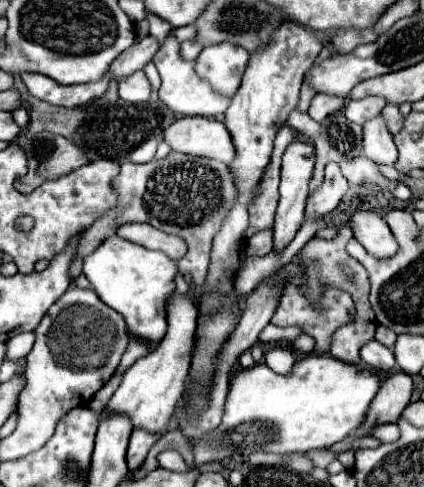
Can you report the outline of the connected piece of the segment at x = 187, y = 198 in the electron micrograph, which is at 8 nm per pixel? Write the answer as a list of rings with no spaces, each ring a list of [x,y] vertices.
[[[170,151],[164,159],[158,161],[150,161],[144,165],[136,165],[136,163],[124,163],[122,171],[118,175],[118,181],[114,181],[114,187],[118,189],[118,205],[114,211],[110,211],[106,217],[98,219],[90,229],[86,229],[76,245],[76,255],[74,261],[70,265],[70,281],[74,283],[78,275],[82,275],[82,261],[86,255],[94,253],[94,249],[108,237],[116,235],[116,229],[124,223],[148,223],[160,231],[172,233],[172,235],[180,235],[182,239],[186,239],[186,243],[190,245],[190,261],[180,261],[180,273],[184,277],[190,279],[190,283],[194,285],[194,289],[202,289],[206,285],[206,275],[208,275],[208,267],[210,267],[210,251],[212,251],[212,239],[218,233],[224,217],[228,215],[230,207],[234,205],[234,177],[228,169],[226,163],[222,161],[214,161],[214,159],[206,159],[206,157],[194,157],[194,155],[184,155],[184,153],[176,153]]]

